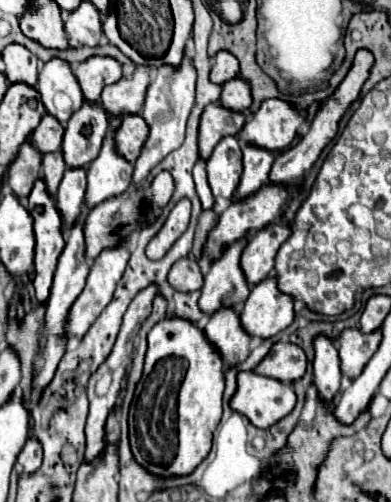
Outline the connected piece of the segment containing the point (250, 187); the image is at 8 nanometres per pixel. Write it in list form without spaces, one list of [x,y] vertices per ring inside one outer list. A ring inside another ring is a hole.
[[[244,145],[242,153],[244,153],[244,171],[242,171],[242,179],[238,183],[238,189],[232,201],[246,199],[246,195],[254,195],[258,187],[264,187],[268,183],[268,173],[274,161],[274,155],[270,151],[258,149],[258,147]]]

